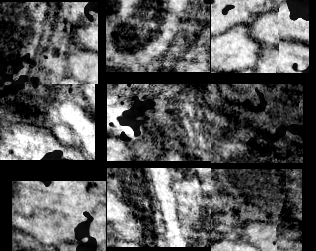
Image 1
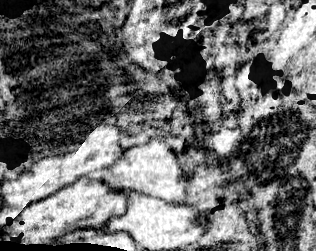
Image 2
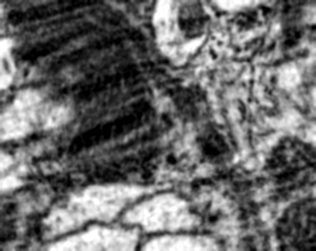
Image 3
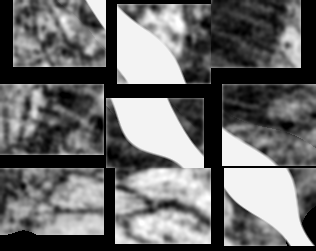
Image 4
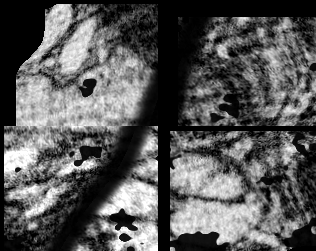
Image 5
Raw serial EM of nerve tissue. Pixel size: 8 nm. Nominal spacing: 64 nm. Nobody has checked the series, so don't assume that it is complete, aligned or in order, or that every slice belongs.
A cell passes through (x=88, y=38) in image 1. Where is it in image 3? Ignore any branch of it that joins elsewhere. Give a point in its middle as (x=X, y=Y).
(x=162, y=212)

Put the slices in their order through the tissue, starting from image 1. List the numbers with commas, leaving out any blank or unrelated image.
1, 5, 3, 4, 2

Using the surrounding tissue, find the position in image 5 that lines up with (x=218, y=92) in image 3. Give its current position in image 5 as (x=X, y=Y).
(x=244, y=72)

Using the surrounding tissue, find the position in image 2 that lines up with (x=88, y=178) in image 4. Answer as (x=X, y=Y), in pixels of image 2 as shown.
(x=159, y=146)

